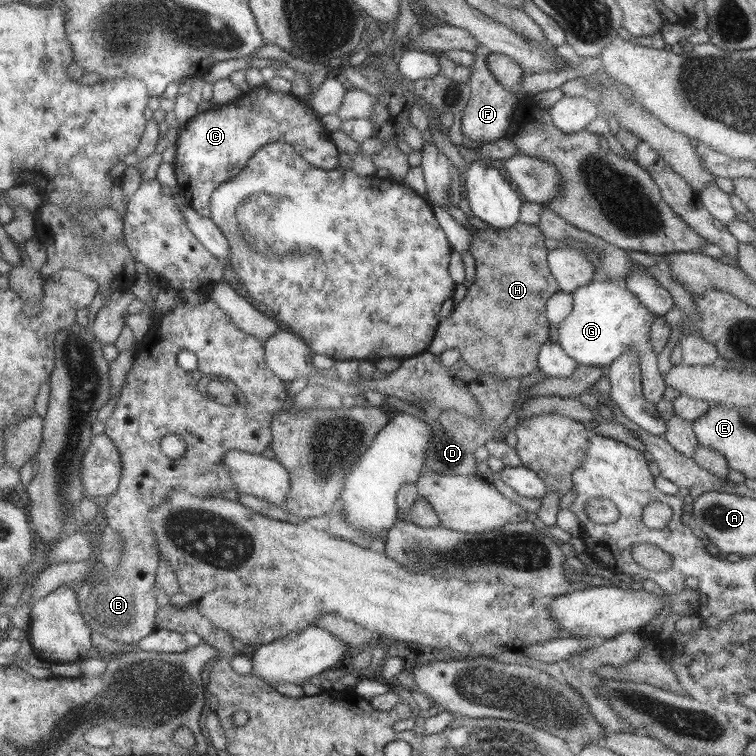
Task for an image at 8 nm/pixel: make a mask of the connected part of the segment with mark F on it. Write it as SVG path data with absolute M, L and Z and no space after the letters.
M475 54L473 65L470 67L470 98L463 108L461 118L461 135L479 143L493 142L507 134L511 125L512 112L516 110L518 101L516 96L504 90L501 84L491 75L488 70L486 56Z

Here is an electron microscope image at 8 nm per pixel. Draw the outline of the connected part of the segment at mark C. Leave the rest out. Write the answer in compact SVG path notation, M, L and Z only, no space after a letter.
M265 86L253 88L233 101L193 116L183 127L178 129L175 142L175 157L172 162L179 191L191 208L201 216L209 217L209 201L211 194L219 184L234 178L243 170L247 160L265 144L283 141L290 144L305 162L315 168L333 170L339 166L339 152L328 133L321 125L319 116L315 115L309 106L301 102L291 93L273 92Z

